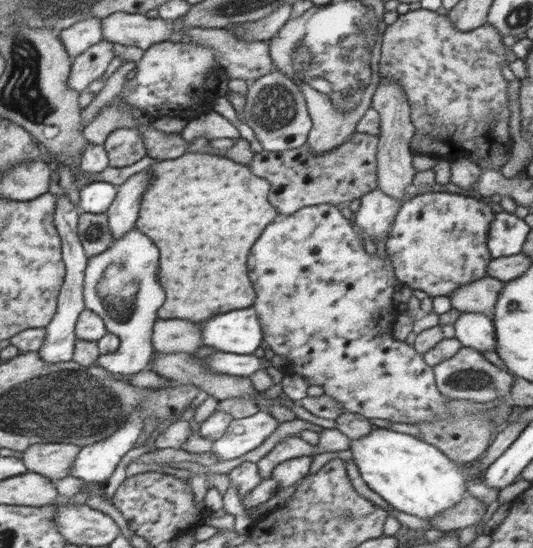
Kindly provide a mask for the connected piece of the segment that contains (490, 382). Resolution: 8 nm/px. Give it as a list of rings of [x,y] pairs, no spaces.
[[[462,347],[455,355],[433,367],[438,392],[454,400],[490,401],[500,396],[510,396],[514,386],[514,377],[505,369],[499,368],[488,361],[480,351]]]

